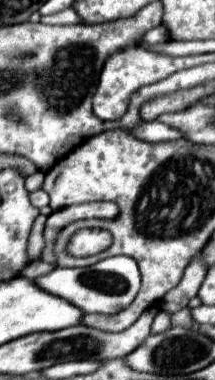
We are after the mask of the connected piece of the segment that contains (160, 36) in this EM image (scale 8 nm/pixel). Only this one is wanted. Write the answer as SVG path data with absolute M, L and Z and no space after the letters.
M157 26L151 29L143 37L143 41L152 45L164 42L166 40L167 40L167 31L162 26Z

